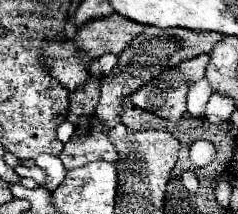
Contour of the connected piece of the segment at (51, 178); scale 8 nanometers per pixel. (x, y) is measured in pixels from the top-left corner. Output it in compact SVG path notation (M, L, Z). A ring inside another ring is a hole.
M42 154L36 158L36 165L46 172L44 189L48 189L50 193L56 191L62 185L67 173L61 160L55 156Z

